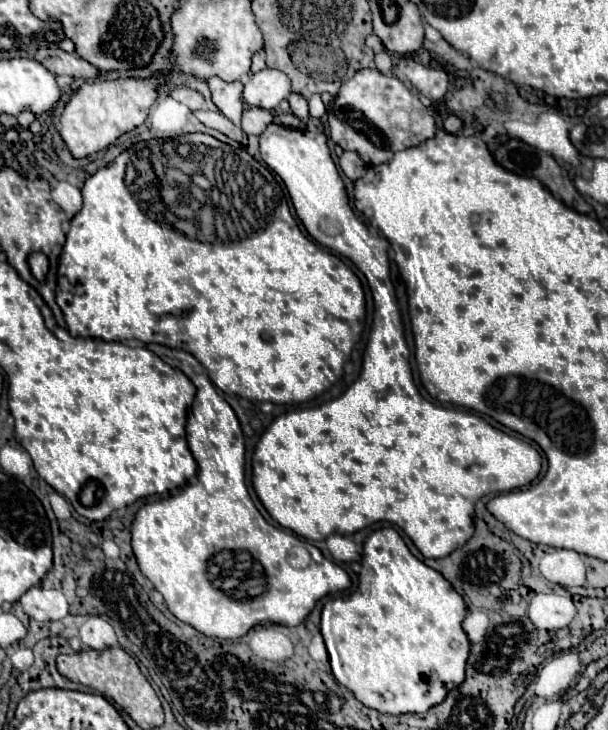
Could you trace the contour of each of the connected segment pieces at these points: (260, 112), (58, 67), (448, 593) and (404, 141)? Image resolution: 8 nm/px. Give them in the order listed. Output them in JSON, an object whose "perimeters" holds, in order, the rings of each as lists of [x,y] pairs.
{"perimeters":[[[[249,108],[243,112],[243,130],[247,134],[261,134],[267,124],[273,120],[273,114],[269,110],[263,110],[263,108]]],[[[41,48],[35,54],[35,60],[39,60],[45,68],[49,68],[55,74],[69,74],[73,78],[97,78],[101,72],[87,60],[83,60],[77,54],[67,54],[61,48]]],[[[395,528],[375,530],[363,544],[361,586],[347,596],[328,599],[322,609],[320,631],[332,673],[367,708],[383,714],[421,714],[441,704],[445,694],[465,680],[465,662],[471,642],[461,626],[467,614],[465,600],[437,570],[417,560]]],[[[377,68],[359,70],[349,82],[343,82],[337,98],[329,106],[329,126],[331,126],[331,140],[339,144],[343,150],[357,152],[367,166],[389,162],[395,152],[419,146],[421,142],[435,136],[435,120],[429,114],[429,110],[421,104],[419,94],[411,90],[405,82],[401,82],[397,76],[381,74]]]]}

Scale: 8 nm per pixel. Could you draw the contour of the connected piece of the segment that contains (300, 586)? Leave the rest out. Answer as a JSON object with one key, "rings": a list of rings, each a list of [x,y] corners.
{"rings":[[[151,344],[149,348],[163,362],[179,368],[197,386],[197,396],[187,418],[187,440],[199,464],[199,474],[197,483],[184,486],[177,496],[145,504],[135,514],[131,545],[141,572],[163,594],[165,604],[175,618],[211,638],[237,640],[253,626],[267,622],[283,626],[301,624],[323,596],[349,589],[349,574],[327,560],[311,542],[271,526],[255,508],[245,486],[245,444],[239,420],[225,398],[217,394],[201,362],[183,350],[159,344]]]}

